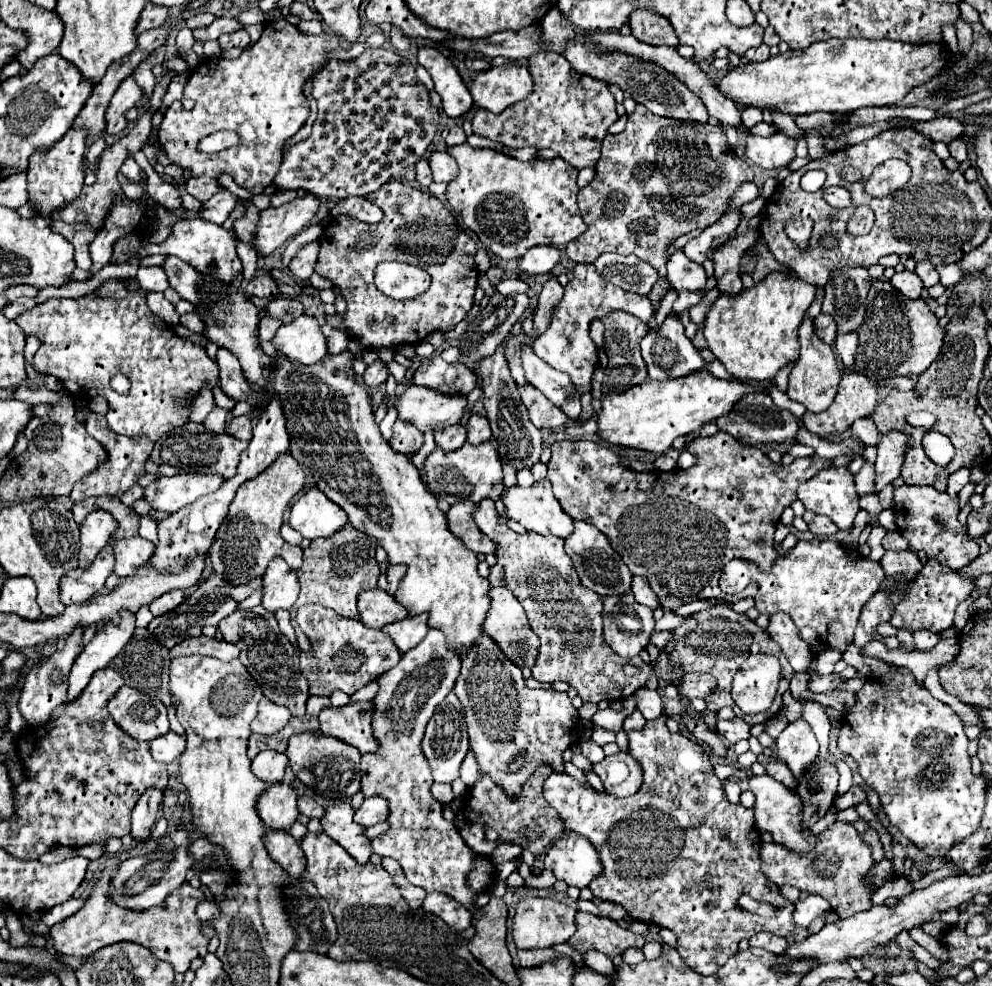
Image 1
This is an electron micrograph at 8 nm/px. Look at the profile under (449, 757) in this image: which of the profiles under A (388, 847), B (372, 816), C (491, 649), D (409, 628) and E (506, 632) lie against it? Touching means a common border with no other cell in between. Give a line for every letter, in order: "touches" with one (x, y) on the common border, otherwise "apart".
A: touches (424, 733)
B: apart
C: touches (463, 717)
D: apart
E: apart

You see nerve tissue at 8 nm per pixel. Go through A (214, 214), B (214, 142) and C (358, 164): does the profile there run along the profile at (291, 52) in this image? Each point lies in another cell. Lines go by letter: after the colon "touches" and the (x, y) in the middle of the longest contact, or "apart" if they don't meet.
A: touches (211, 196)
B: touches (225, 148)
C: touches (279, 167)

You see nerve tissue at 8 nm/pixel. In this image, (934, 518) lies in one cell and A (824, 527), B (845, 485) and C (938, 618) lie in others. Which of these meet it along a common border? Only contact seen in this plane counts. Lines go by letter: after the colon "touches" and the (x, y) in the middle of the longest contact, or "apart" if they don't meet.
A: apart
B: apart
C: touches (942, 564)

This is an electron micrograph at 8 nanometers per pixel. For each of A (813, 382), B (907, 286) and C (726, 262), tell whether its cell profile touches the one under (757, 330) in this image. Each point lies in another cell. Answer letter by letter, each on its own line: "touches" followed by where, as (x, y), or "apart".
A: touches (798, 339)
B: apart
C: touches (732, 295)

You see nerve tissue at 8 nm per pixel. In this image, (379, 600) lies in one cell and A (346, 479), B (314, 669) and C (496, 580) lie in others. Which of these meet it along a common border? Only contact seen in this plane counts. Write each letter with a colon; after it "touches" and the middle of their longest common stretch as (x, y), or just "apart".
A: touches (401, 603)
B: touches (369, 626)
C: apart

